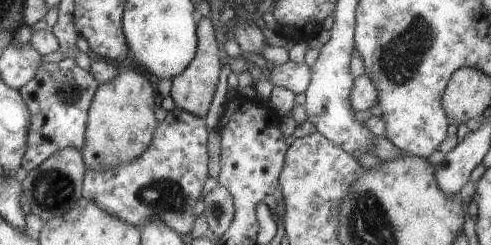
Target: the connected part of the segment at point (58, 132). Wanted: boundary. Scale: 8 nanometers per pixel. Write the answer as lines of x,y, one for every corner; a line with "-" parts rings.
63,58
59,62
50,62
49,64
41,62
37,66
33,78
17,89
29,111
29,126
27,134
25,134
25,154
21,158
22,173
29,172
31,169
35,170
44,162
45,158
62,148
73,147
79,150
84,146
86,116
97,84
98,82
91,76
91,73
79,68
75,60

